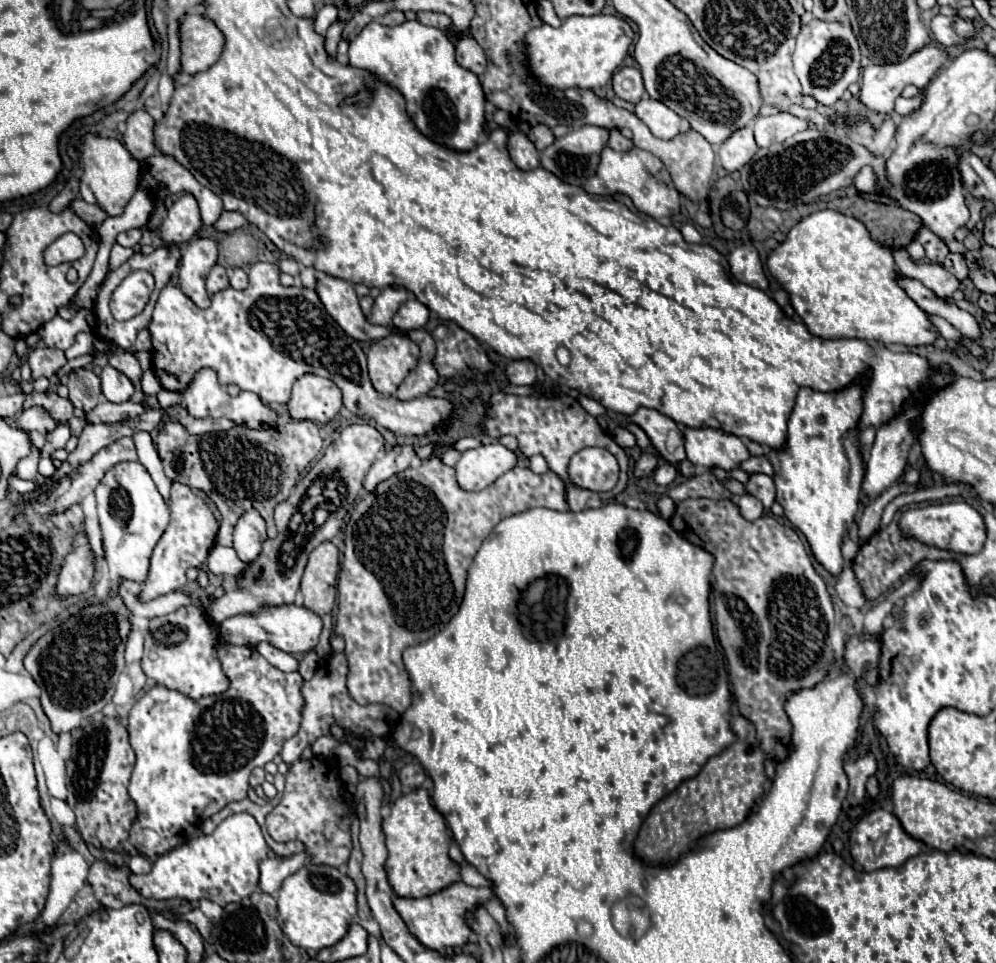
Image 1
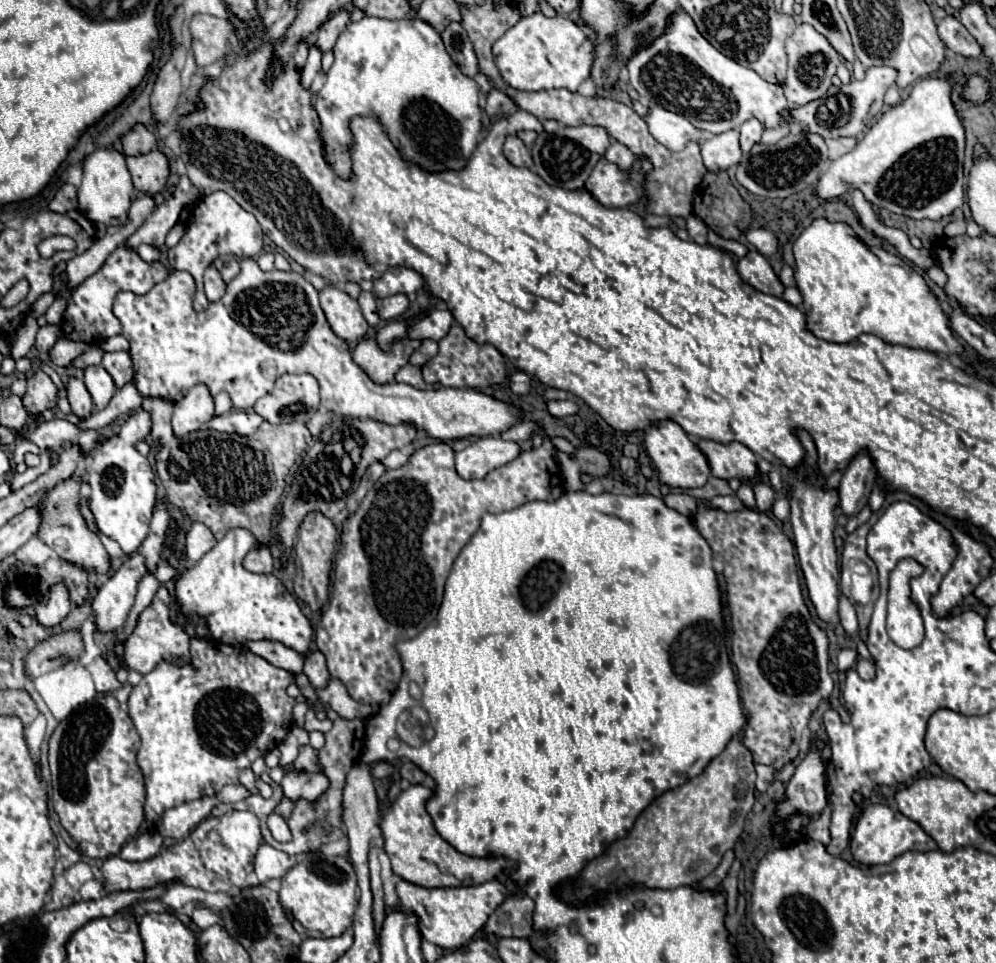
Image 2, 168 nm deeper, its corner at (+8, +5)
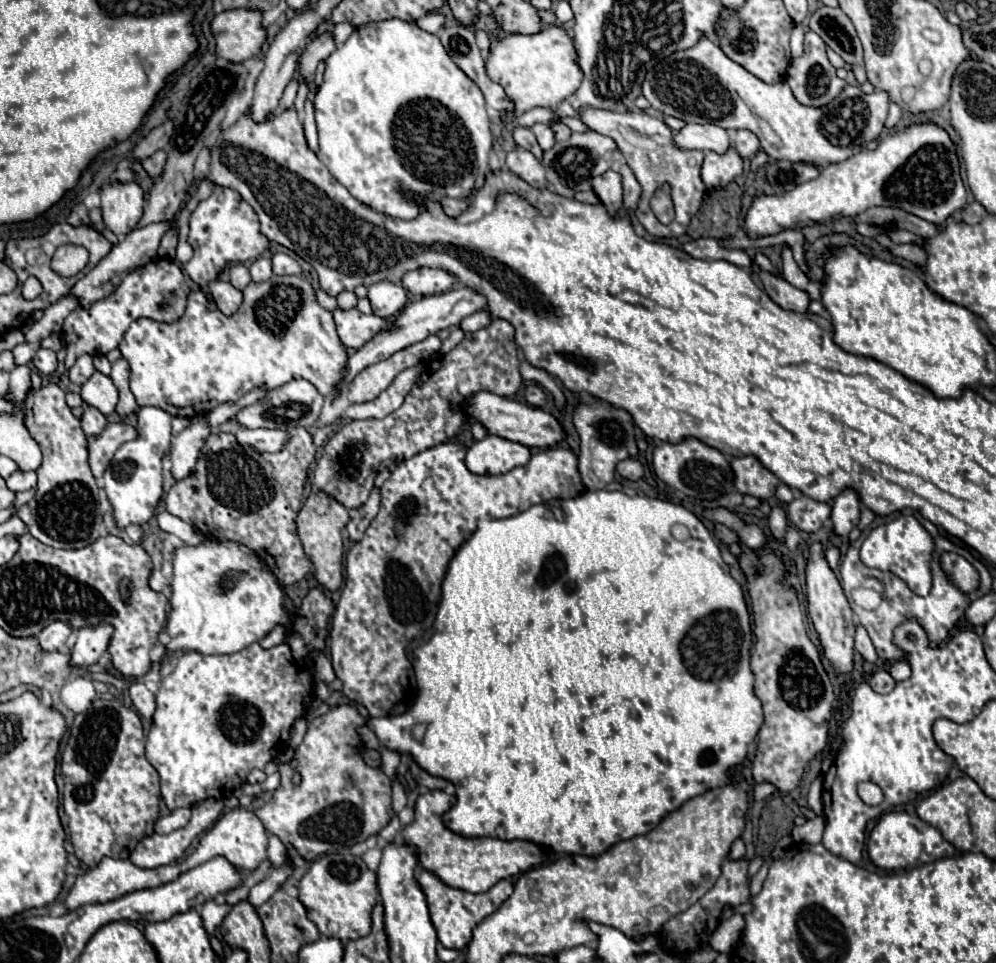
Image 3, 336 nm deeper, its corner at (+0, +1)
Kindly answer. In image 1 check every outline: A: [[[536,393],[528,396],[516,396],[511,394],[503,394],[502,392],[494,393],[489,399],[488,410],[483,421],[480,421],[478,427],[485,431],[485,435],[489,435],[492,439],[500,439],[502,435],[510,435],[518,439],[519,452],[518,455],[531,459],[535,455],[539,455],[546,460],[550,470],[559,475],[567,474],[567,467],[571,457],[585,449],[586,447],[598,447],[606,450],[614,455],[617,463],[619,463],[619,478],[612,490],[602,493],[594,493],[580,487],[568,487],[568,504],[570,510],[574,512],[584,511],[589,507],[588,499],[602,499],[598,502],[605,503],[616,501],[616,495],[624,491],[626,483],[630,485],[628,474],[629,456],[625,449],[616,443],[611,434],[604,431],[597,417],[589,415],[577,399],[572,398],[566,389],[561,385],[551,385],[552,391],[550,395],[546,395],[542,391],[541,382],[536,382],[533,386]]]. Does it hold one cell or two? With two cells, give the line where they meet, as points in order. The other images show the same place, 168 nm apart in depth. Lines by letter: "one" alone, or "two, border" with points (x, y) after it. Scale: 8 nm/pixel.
A: one

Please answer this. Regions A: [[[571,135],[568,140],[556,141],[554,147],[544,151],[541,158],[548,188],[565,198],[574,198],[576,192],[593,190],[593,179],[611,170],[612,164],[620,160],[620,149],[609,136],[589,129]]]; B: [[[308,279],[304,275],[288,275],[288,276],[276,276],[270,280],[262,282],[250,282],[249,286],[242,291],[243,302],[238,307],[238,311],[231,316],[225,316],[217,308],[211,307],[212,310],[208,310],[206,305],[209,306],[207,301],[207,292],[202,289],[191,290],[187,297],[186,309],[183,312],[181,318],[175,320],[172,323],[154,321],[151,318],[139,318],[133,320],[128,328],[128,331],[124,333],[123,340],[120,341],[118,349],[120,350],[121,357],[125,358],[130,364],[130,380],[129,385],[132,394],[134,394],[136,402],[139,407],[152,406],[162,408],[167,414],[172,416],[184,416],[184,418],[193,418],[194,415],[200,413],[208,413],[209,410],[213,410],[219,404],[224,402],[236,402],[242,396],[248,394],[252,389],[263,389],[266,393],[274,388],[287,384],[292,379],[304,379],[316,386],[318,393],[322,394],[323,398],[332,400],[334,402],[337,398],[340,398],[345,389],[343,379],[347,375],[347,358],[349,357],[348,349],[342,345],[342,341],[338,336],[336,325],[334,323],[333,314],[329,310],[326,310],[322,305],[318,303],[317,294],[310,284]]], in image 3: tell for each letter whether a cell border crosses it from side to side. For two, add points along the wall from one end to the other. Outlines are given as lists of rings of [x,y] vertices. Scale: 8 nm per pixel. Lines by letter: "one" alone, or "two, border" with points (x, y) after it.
A: one
B: one

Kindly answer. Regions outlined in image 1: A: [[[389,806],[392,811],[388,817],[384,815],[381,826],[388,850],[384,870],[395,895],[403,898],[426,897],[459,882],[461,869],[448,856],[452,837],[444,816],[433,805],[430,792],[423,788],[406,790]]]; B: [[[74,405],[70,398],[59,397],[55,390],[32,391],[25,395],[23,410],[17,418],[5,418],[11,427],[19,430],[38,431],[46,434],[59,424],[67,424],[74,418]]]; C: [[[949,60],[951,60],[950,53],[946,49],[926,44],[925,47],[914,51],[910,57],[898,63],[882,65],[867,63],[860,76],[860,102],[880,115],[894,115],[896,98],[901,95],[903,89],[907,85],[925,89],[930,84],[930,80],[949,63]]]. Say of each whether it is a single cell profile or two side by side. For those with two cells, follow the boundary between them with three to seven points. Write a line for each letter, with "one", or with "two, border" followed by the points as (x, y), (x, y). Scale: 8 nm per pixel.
A: one
B: two, border (23, 410), (31, 406), (39, 406), (58, 424)
C: one

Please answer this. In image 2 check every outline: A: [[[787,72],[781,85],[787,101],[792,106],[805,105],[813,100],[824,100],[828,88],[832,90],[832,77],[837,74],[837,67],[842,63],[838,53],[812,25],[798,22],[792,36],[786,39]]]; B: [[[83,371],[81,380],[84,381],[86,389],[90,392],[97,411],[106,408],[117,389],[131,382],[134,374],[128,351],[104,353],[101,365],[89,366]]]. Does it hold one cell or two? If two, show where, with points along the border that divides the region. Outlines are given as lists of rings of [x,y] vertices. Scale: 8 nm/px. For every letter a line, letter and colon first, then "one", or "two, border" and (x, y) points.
A: one
B: two, border (101, 364), (110, 376), (117, 388)

